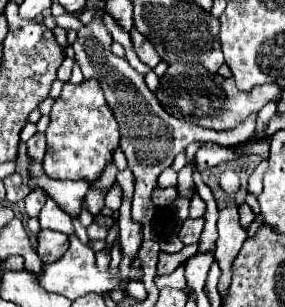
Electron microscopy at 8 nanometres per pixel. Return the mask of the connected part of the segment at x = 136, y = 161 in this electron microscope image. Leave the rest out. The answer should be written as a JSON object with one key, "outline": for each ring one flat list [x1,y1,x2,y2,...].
{"outline":[[96,17,92,23,84,25,78,31,78,39,72,45,76,51,74,59,78,59,84,79,98,79,98,83,104,91,106,103,114,111,114,117,120,125,120,147,126,153,128,167,132,169,134,179,136,179,131,207,132,219,138,223,150,223,156,213,156,205,152,201,156,177,166,167,172,165,174,157,180,151,184,151,192,141,202,141,202,143,214,141,224,147,248,141,256,131,256,115,250,115,250,119,246,119,246,123,242,123,242,127,234,127,228,131,214,131,214,129,206,129,206,127,200,127,190,121,176,119,160,105,156,95,146,87,144,77,136,69,132,69,126,59,116,57,112,53,110,45,112,45,112,35,108,33,108,29,100,21,100,17]]}

